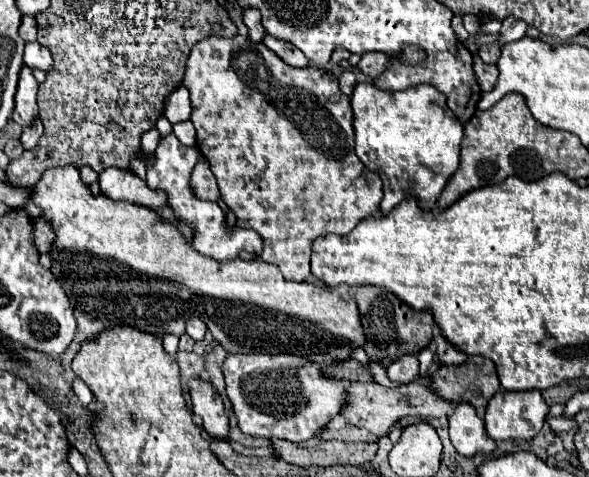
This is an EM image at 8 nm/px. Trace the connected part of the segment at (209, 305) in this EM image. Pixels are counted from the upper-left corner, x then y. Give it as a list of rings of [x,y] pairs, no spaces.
[[[73,166],[45,170],[39,182],[31,188],[29,200],[41,208],[49,228],[55,232],[55,242],[49,250],[53,260],[51,272],[69,296],[77,328],[85,340],[95,340],[101,332],[115,326],[139,328],[141,332],[159,338],[165,334],[181,336],[185,332],[185,322],[193,316],[201,316],[211,334],[229,354],[293,354],[319,366],[333,362],[335,358],[349,358],[349,350],[361,346],[365,340],[349,286],[329,290],[307,282],[289,282],[277,266],[267,264],[261,258],[251,262],[241,258],[233,262],[205,258],[187,246],[177,226],[165,222],[157,212],[129,202],[109,200],[105,194],[93,194]]]

